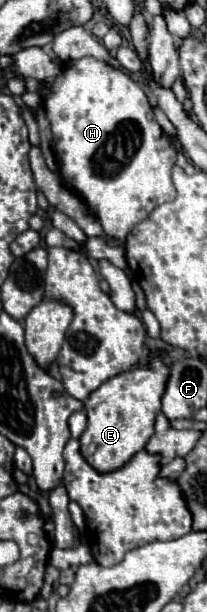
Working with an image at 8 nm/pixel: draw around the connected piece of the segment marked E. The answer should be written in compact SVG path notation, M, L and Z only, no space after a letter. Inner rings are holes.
M157 353L157 357L145 367L119 373L99 387L99 395L97 391L89 395L85 401L87 429L83 431L79 443L81 453L95 471L111 473L123 467L135 453L145 449L149 437L155 431L155 415L161 409L167 373L169 367L163 363L161 353Z

